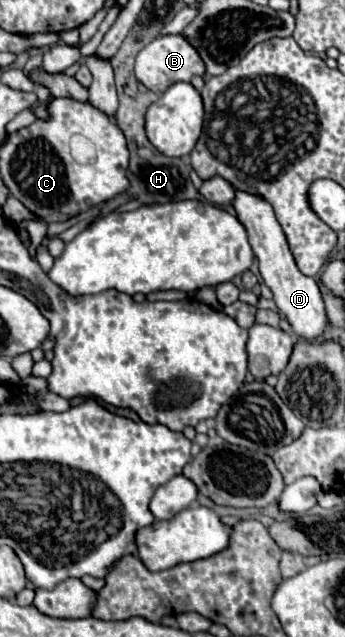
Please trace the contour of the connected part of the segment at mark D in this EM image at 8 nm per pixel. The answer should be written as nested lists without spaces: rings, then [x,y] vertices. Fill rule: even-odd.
[[[236,192],[234,198],[234,210],[238,214],[238,220],[242,222],[242,226],[246,228],[248,234],[248,242],[254,250],[254,256],[258,260],[258,268],[260,268],[260,276],[264,280],[264,284],[272,290],[272,300],[276,302],[278,310],[286,316],[292,332],[296,334],[296,338],[306,340],[306,342],[314,342],[318,336],[324,334],[326,326],[328,326],[328,316],[326,316],[326,308],[322,302],[322,294],[320,288],[316,284],[314,278],[304,276],[294,258],[292,252],[288,248],[286,236],[274,216],[272,206],[260,198],[260,196],[252,196],[246,192]]]

